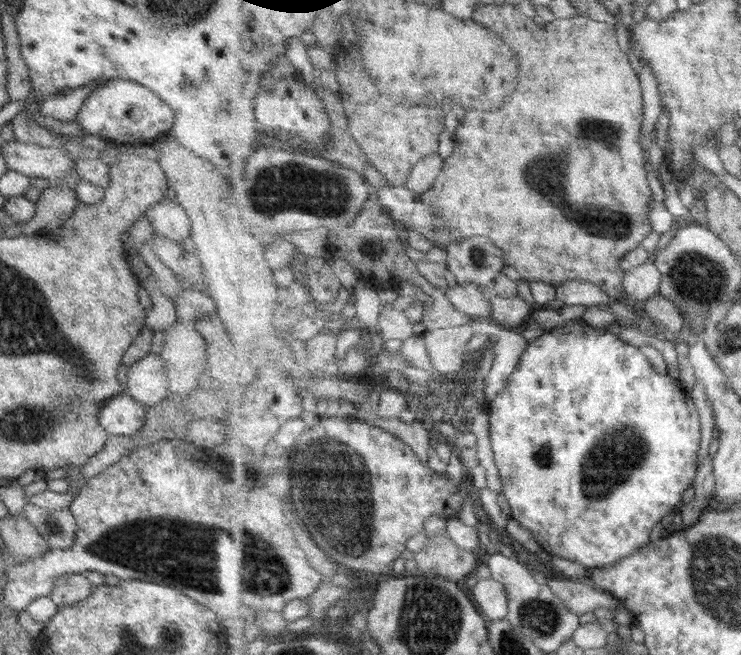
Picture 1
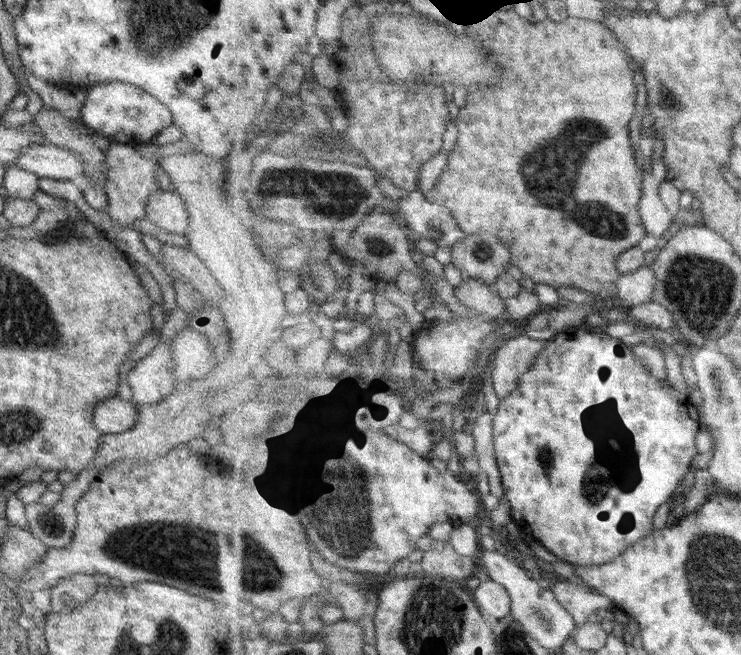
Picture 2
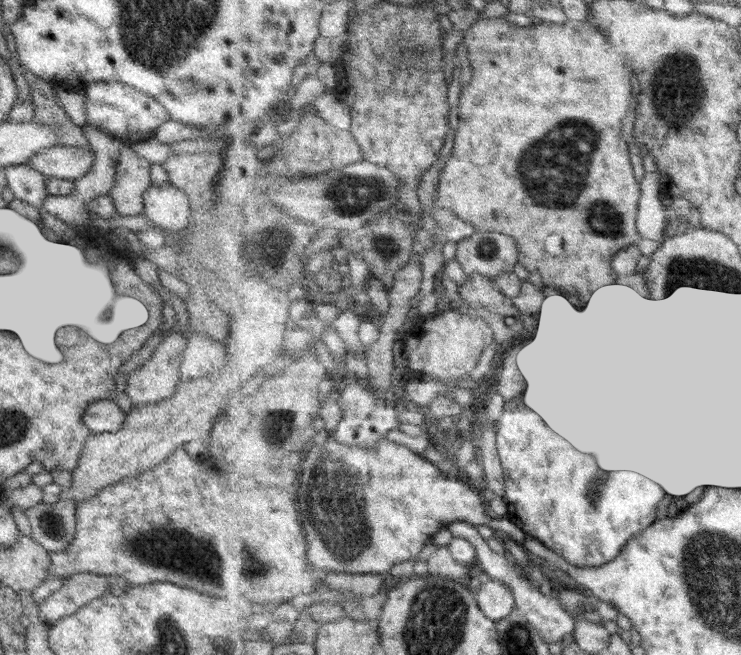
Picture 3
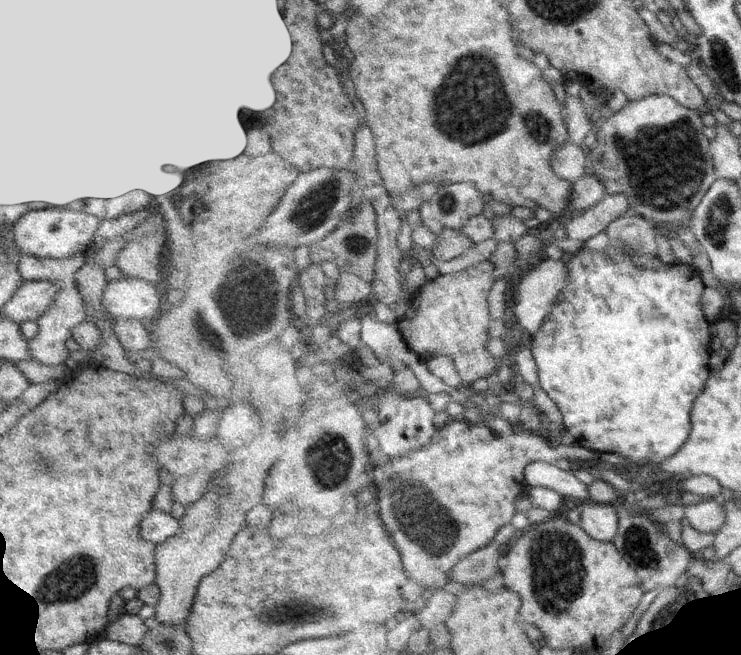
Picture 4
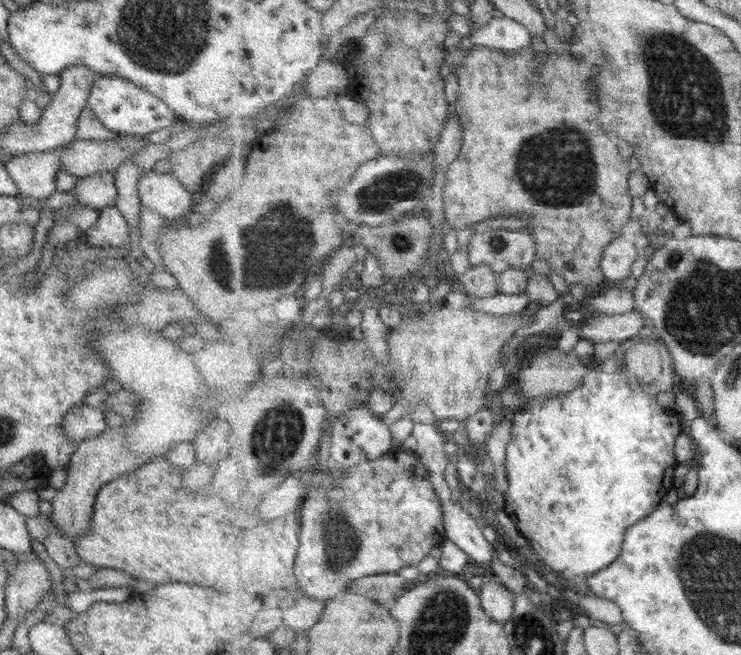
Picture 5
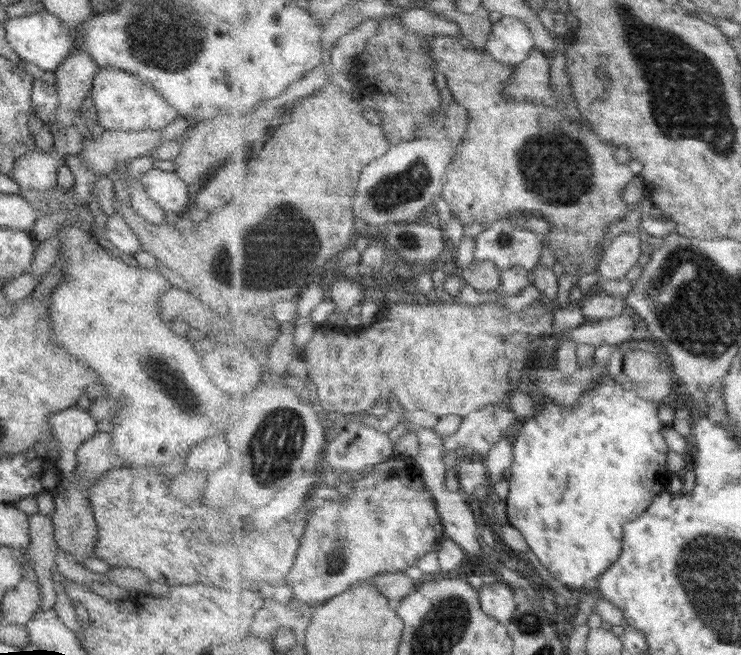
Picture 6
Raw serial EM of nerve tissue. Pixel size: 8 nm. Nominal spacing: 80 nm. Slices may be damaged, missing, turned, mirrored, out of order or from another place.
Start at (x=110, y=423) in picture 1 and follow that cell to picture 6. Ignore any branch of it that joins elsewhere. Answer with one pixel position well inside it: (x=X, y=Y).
(x=70, y=428)

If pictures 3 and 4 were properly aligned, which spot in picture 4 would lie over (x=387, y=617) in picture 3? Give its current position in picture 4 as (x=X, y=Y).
(x=507, y=583)

